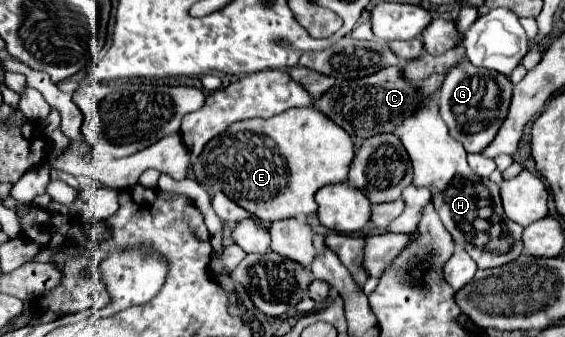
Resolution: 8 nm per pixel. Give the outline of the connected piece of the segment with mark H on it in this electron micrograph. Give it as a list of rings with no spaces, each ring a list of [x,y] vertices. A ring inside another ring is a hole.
[[[432,75],[428,81],[420,83],[422,95],[426,95],[426,107],[404,119],[402,125],[394,131],[404,143],[412,165],[414,165],[414,185],[426,187],[432,193],[432,205],[440,215],[440,221],[454,237],[458,245],[466,249],[466,253],[476,261],[478,269],[500,267],[514,261],[522,253],[522,227],[510,219],[506,219],[502,211],[502,201],[498,193],[498,185],[490,179],[482,179],[474,175],[466,161],[464,147],[448,135],[448,127],[442,121],[436,105],[436,89],[442,77]]]

